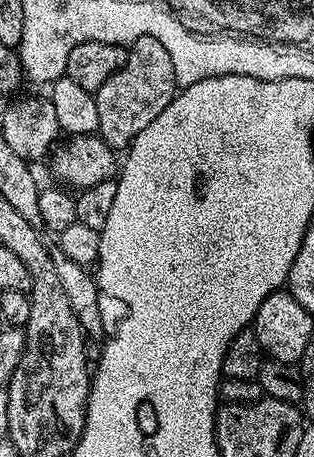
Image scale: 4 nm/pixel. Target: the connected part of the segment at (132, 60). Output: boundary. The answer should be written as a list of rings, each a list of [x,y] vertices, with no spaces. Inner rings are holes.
[[[144,36],[128,45],[128,49],[127,62],[123,62],[123,66],[115,70],[115,74],[111,74],[111,78],[107,78],[95,93],[99,110],[97,132],[114,150],[128,149],[133,140],[139,138],[139,134],[143,134],[163,110],[167,110],[179,91],[175,66],[171,66],[171,54],[167,54],[163,42]]]

